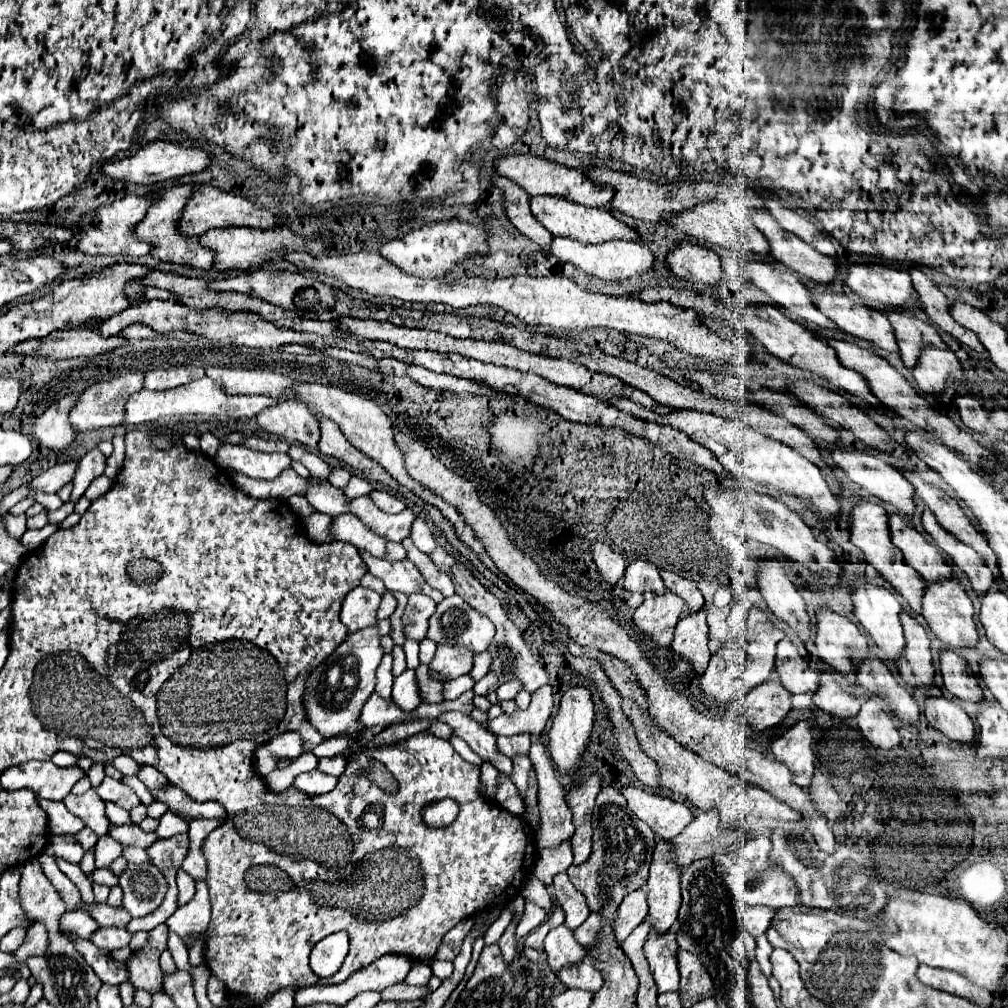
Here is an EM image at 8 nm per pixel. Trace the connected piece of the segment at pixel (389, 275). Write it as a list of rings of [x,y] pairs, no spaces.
[[[290,252],[286,254],[286,260],[296,264],[298,268],[310,268],[316,272],[324,272],[328,276],[334,276],[342,280],[350,288],[358,288],[362,292],[374,294],[374,296],[388,296],[398,298],[402,302],[442,302],[456,310],[476,306],[476,304],[488,304],[504,308],[506,312],[514,314],[518,320],[526,324],[546,324],[560,330],[582,330],[582,328],[614,328],[644,336],[654,336],[660,340],[668,340],[676,344],[682,352],[690,356],[700,356],[708,362],[736,362],[746,364],[750,358],[750,344],[748,338],[728,342],[726,338],[720,338],[718,334],[708,332],[706,326],[700,324],[700,318],[692,310],[682,310],[678,306],[672,306],[670,302],[640,302],[624,296],[606,296],[582,290],[574,280],[566,276],[544,276],[544,278],[532,278],[532,276],[512,276],[512,278],[414,278],[410,274],[404,274],[398,266],[392,266],[386,258],[380,258],[376,252],[358,252],[358,254],[340,254],[340,256],[326,256],[326,254],[306,254],[306,252]]]

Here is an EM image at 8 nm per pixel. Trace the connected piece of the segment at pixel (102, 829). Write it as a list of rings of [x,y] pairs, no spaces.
[[[90,788],[88,792],[76,796],[76,794],[68,794],[68,798],[64,798],[64,806],[76,814],[78,818],[82,818],[84,822],[96,822],[96,835],[98,837],[106,835],[108,832],[108,818],[104,812],[104,802],[102,798],[98,798],[98,794]]]

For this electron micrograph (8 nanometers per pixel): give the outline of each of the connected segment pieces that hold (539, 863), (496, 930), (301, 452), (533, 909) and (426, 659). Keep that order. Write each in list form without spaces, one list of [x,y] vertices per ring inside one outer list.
[[[562,842],[562,846],[552,850],[540,850],[534,862],[534,876],[544,882],[552,884],[552,878],[558,872],[564,872],[572,864],[572,846],[570,842]]]
[[[504,906],[502,908],[502,912],[500,912],[500,916],[490,924],[490,928],[486,930],[486,944],[494,944],[494,942],[498,942],[498,938],[502,936],[502,932],[506,930],[506,926],[512,922],[512,912],[508,910],[508,906]]]
[[[290,446],[288,456],[290,456],[292,460],[302,462],[302,464],[310,470],[310,474],[312,474],[314,478],[322,478],[322,480],[326,480],[326,478],[330,476],[330,472],[332,472],[332,468],[330,468],[318,454],[308,452],[308,450],[300,448],[300,446]]]
[[[526,900],[526,902],[524,902],[524,914],[522,914],[522,918],[520,918],[520,922],[518,922],[518,928],[516,928],[516,936],[518,936],[518,938],[526,936],[526,934],[532,932],[536,926],[540,926],[540,924],[544,922],[544,918],[546,918],[546,912],[544,912],[540,906],[536,906],[534,902]]]
[[[424,638],[424,642],[420,642],[420,662],[422,664],[430,664],[436,652],[436,644],[428,638]]]

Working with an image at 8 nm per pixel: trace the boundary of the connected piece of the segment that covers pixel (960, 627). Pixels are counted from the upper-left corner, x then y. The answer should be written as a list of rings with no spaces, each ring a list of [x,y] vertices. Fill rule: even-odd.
[[[952,576],[944,582],[926,582],[924,588],[924,598],[922,598],[922,614],[926,622],[930,624],[932,632],[948,646],[948,648],[966,648],[966,646],[976,646],[978,634],[974,626],[974,608],[970,598],[966,596],[964,588],[960,582]]]

